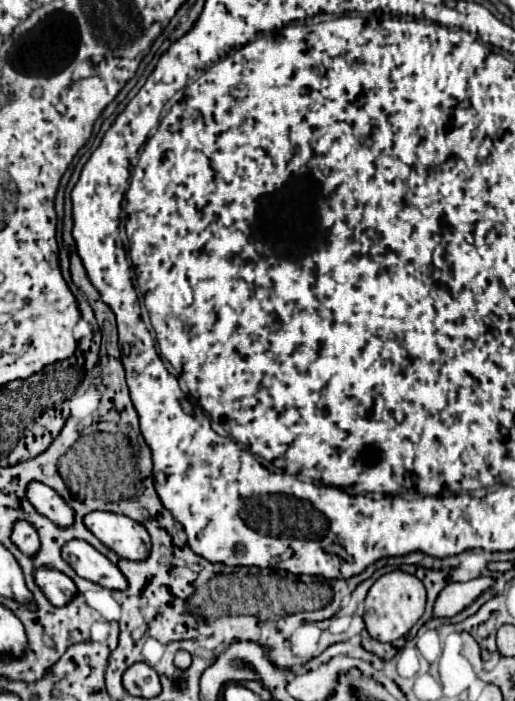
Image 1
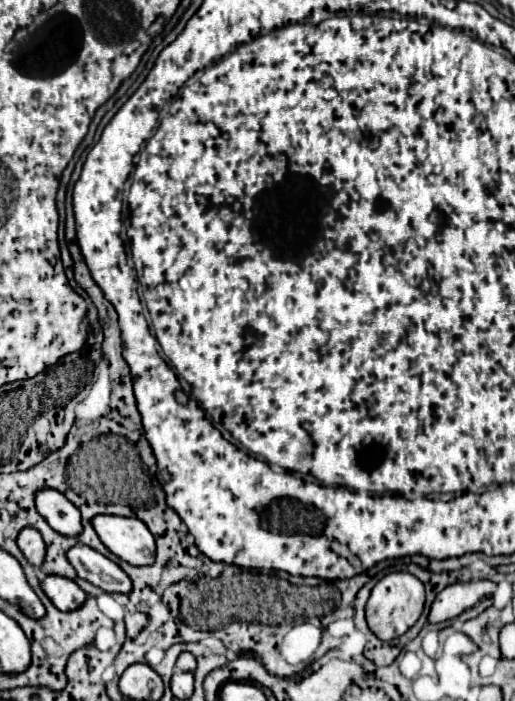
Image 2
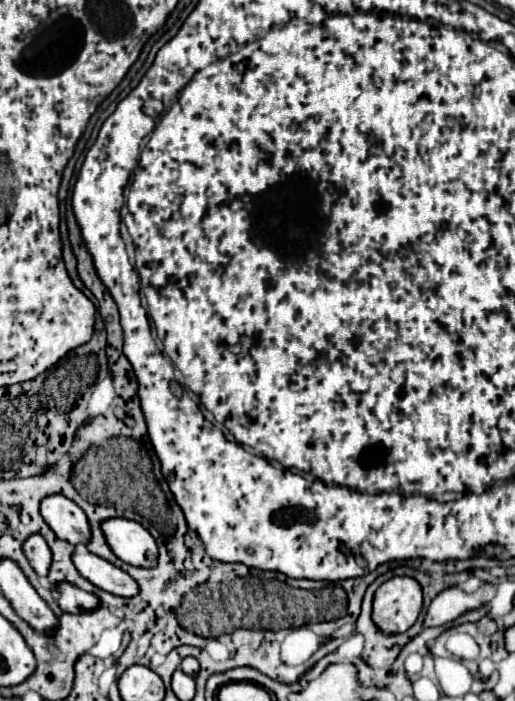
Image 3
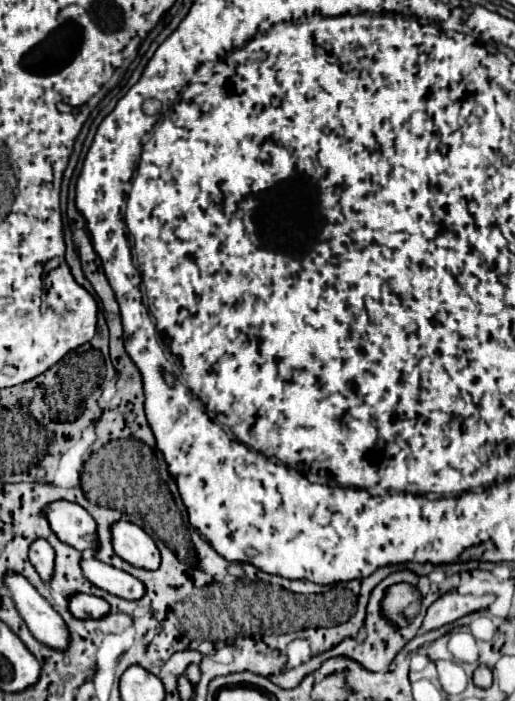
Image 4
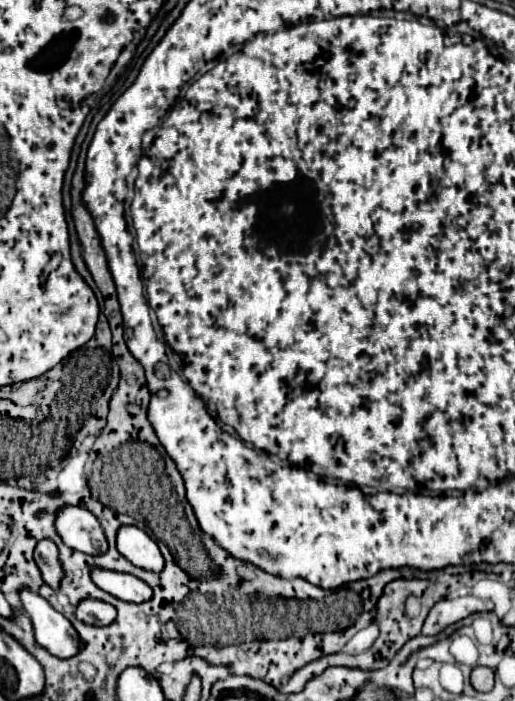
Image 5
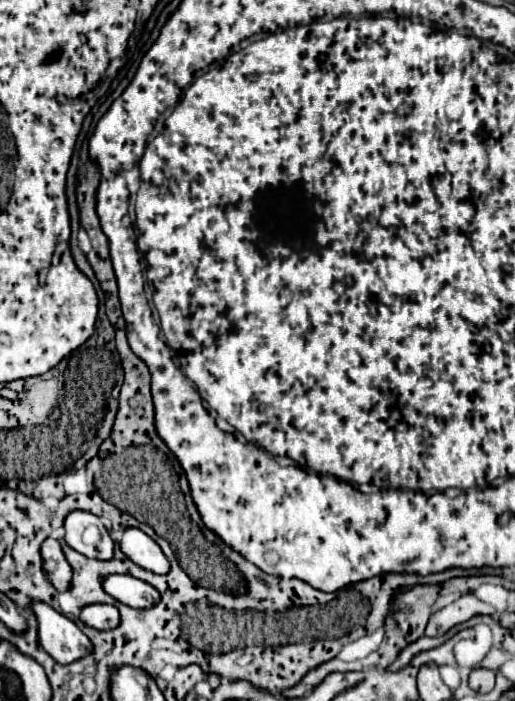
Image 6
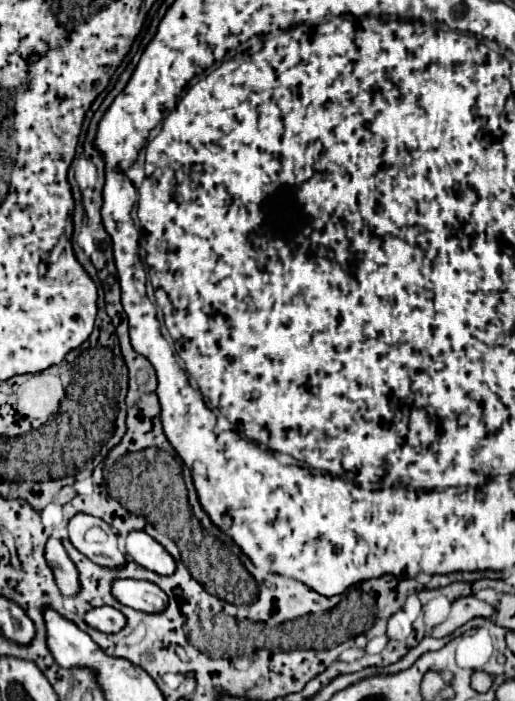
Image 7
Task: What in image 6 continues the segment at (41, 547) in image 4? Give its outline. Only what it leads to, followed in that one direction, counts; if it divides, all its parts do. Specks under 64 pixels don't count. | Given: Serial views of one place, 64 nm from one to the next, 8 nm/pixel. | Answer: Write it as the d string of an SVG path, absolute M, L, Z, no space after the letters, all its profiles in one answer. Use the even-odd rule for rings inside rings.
M48 538L42 544L42 560L44 560L44 570L48 574L48 580L54 584L54 588L58 592L68 592L68 586L72 582L72 568L64 558L58 540Z

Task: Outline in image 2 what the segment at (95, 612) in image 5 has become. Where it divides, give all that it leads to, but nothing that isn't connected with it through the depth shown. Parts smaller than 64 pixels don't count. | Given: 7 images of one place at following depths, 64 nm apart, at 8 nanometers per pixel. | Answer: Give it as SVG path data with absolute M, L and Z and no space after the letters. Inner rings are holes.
M48 576L42 582L42 588L58 610L78 610L88 598L76 582L62 576Z

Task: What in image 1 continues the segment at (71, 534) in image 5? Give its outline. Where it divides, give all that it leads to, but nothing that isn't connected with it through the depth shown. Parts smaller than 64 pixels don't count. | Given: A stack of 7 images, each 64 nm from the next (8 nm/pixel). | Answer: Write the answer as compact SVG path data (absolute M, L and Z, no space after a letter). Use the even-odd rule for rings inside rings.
M30 482L28 484L28 500L42 516L52 520L56 526L60 526L60 528L72 526L72 522L74 522L72 508L50 486L40 484L40 482Z

